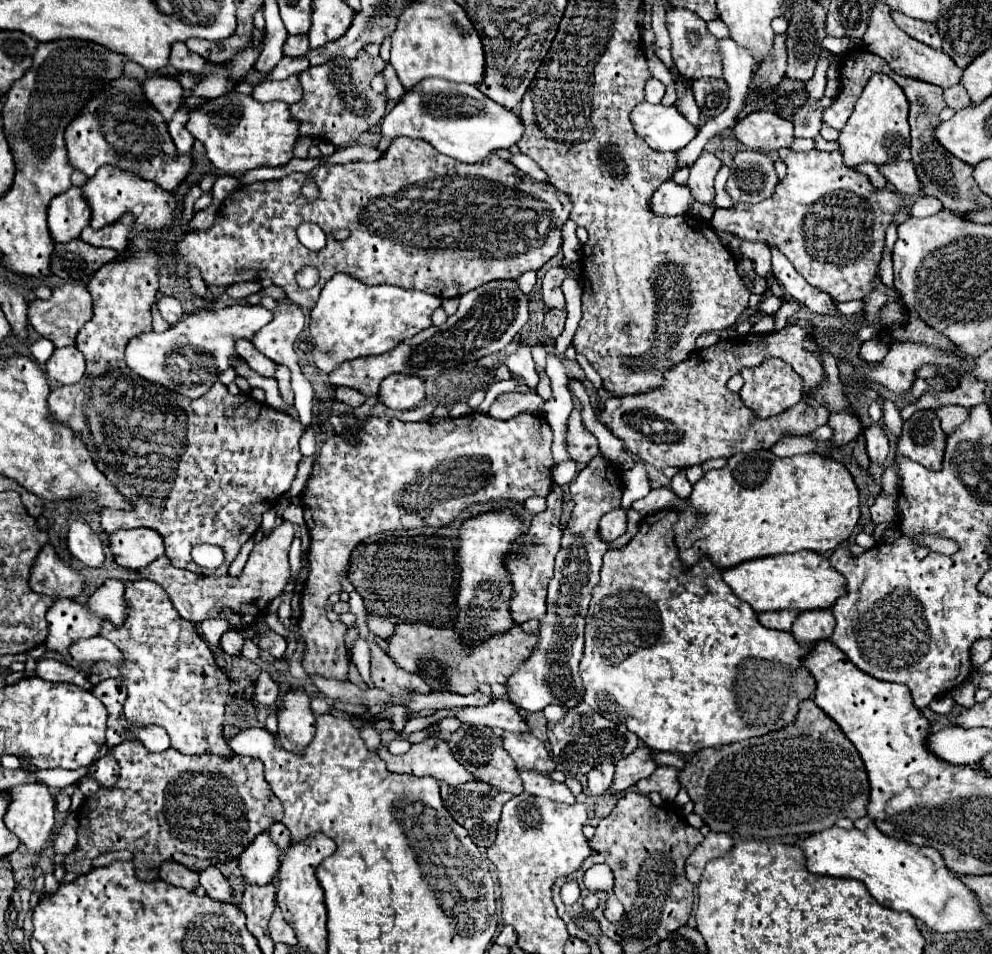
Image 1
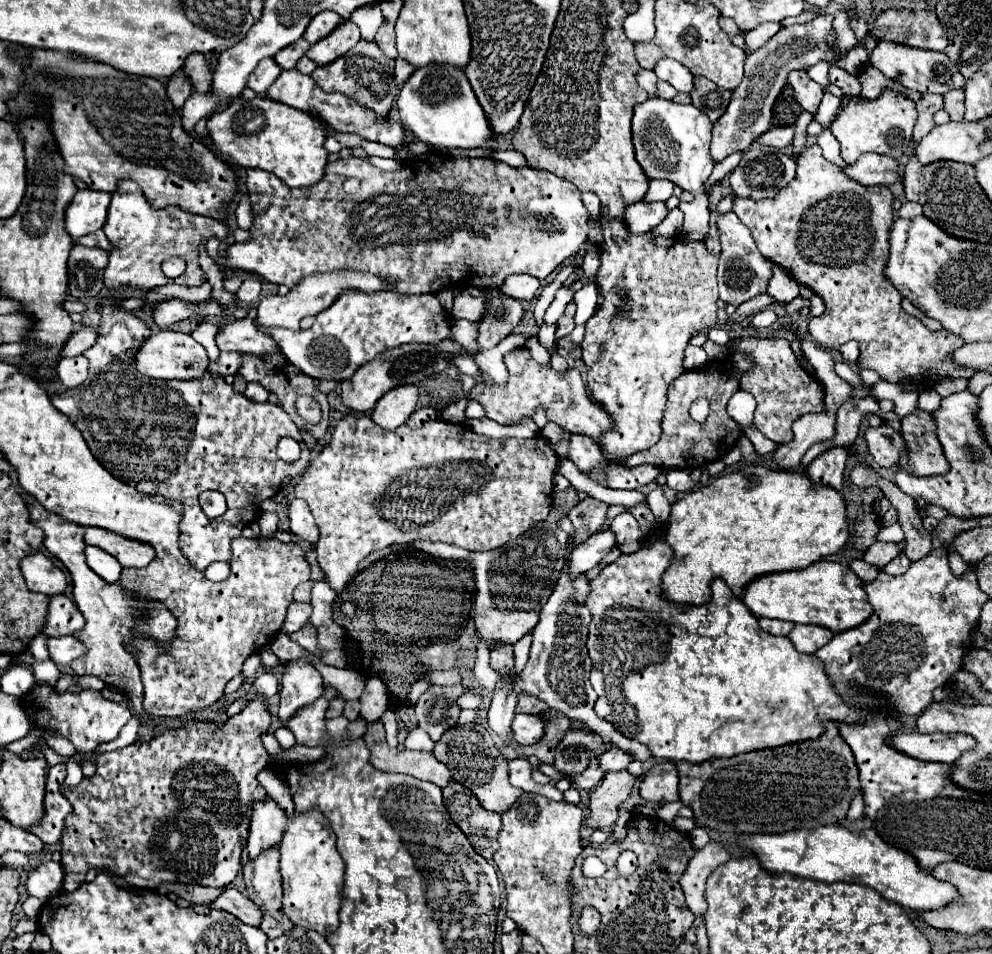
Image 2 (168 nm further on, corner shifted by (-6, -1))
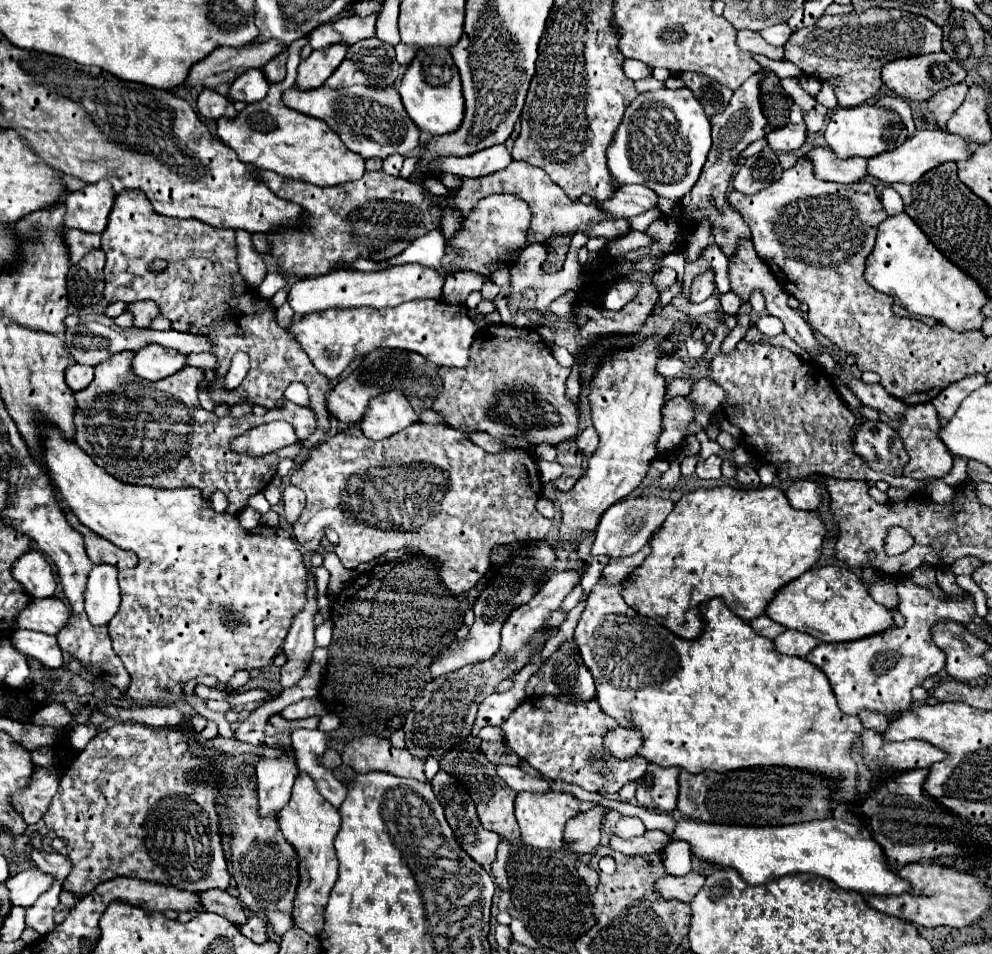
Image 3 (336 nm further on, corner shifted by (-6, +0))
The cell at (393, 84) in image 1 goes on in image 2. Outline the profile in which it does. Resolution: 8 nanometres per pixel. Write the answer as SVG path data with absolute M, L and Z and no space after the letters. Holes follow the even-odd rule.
M400 57L396 59L396 67L394 67L394 77L396 77L396 85L398 87L402 87L406 81L408 81L408 77L414 73L414 67L410 65L410 63L404 63Z

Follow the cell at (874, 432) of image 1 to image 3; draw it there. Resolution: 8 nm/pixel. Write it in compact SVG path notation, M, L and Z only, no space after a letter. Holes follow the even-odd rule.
M864 422L852 438L852 450L864 462L878 472L892 476L902 476L908 464L908 454L904 450L900 434L886 422Z

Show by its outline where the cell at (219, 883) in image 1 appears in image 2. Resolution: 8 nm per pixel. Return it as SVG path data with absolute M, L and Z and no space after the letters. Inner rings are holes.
M224 887L220 893L220 899L212 903L211 909L224 909L234 917L238 917L242 923L252 927L258 927L262 919L262 911L234 887Z

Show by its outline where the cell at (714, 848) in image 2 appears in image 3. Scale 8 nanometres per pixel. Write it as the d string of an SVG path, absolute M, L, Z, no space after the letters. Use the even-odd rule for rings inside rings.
M690 872L682 878L674 876L662 876L656 880L654 890L664 900L680 900L680 902L692 902L696 892L704 886L706 876L702 872Z

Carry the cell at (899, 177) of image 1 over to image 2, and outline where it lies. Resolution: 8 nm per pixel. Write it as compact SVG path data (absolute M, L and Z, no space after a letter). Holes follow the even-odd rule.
M876 153L862 155L854 165L844 169L844 173L862 185L892 185L898 181L898 171L900 165L892 157Z

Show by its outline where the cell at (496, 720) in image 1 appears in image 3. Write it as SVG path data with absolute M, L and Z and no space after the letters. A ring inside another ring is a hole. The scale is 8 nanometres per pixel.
M536 696L524 700L502 724L506 744L544 778L564 780L582 786L588 792L616 794L626 782L644 774L648 762L640 756L618 760L604 750L604 734L616 728L616 720L608 716L596 698L586 702L560 702L554 696Z

